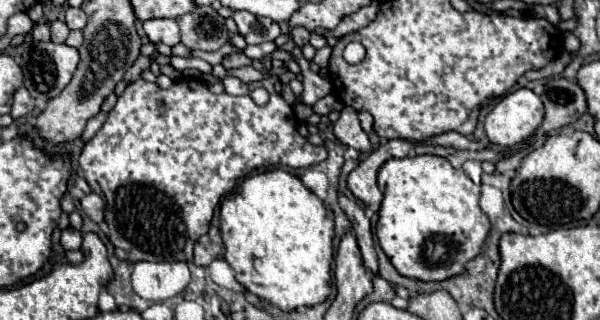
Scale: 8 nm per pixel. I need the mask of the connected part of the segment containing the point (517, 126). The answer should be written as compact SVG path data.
M516 89L496 103L486 115L484 129L490 143L512 147L526 141L542 123L544 107L540 97L528 89Z

